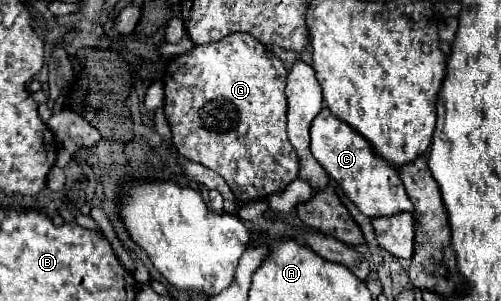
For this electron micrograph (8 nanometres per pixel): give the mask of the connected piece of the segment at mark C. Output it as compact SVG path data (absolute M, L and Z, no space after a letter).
M323 109L311 125L311 153L323 165L329 177L333 177L343 193L355 203L355 207L367 217L389 217L404 211L414 214L413 203L409 201L405 187L397 171L371 151L369 141L337 119L329 109Z

